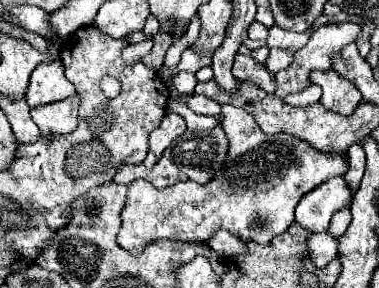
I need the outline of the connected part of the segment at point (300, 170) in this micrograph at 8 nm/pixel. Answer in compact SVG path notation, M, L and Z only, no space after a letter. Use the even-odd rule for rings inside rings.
M223 106L223 120L221 126L227 134L229 140L229 150L227 158L221 164L219 172L213 176L211 182L207 184L197 184L197 182L179 182L173 184L165 190L153 188L153 184L145 180L135 180L129 190L127 190L127 202L125 208L121 210L121 230L117 234L117 244L127 250L129 254L137 256L143 252L143 248L159 238L169 238L169 240L195 240L195 242L207 242L213 232L219 228L231 232L233 236L241 240L253 240L257 244L269 244L273 236L283 234L291 222L293 222L293 212L297 202L301 200L303 194L309 190L317 188L319 184L327 182L329 178L343 176L347 172L347 160L341 156L323 156L323 152L317 152L309 148L303 140L297 140L289 134L263 134L249 116L249 112L235 108L235 106Z

